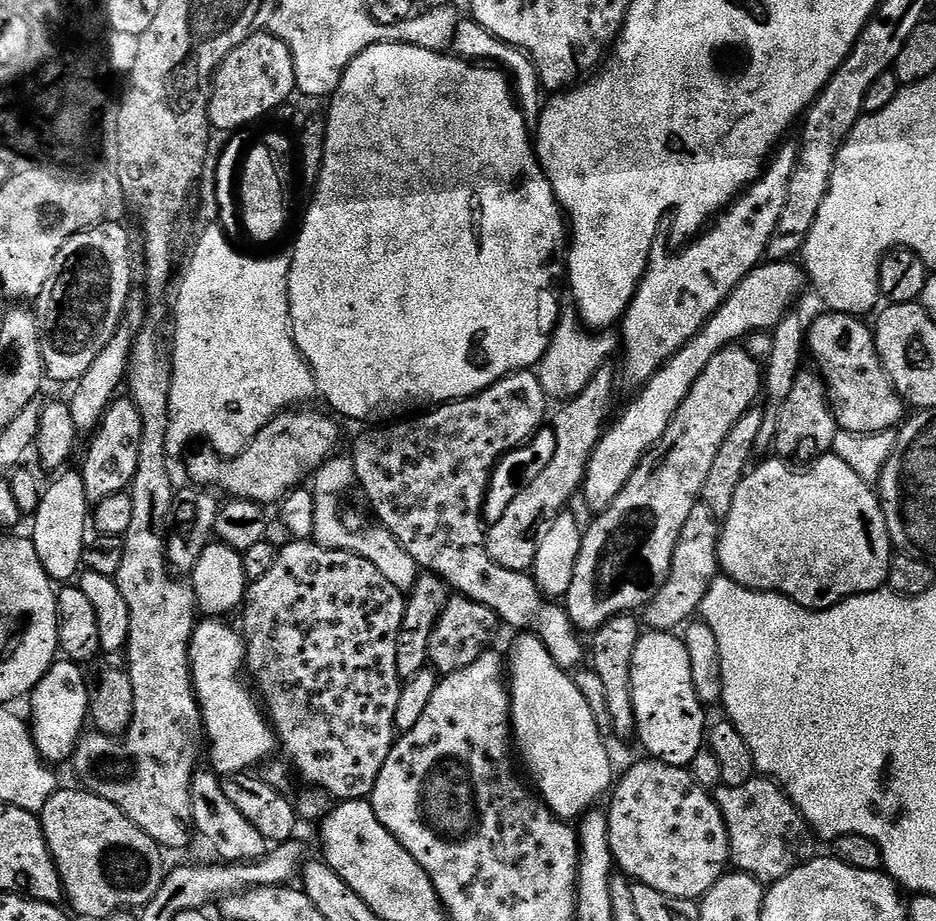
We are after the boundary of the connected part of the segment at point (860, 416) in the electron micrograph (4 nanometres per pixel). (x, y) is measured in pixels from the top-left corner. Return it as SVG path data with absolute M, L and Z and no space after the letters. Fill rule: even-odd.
M827 310L821 311L821 316L817 318L816 321L811 325L810 323L806 328L806 348L810 353L810 360L812 360L816 365L814 365L815 371L818 373L821 380L824 381L826 385L826 393L828 395L828 405L832 408L832 417L836 419L836 427L841 432L853 432L855 436L871 436L877 432L891 432L905 419L906 416L906 405L900 396L894 390L890 378L884 373L884 367L880 361L880 356L876 352L876 342L874 339L874 332L871 327L868 328L863 324L861 317L859 315L850 312L829 312Z

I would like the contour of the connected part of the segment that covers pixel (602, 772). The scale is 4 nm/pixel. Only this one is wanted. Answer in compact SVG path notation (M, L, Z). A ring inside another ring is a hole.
M520 634L516 640L516 645L512 648L512 657L509 655L506 660L506 672L510 677L510 699L512 701L512 739L526 764L526 768L534 780L533 785L537 790L541 800L549 809L560 819L573 821L579 819L585 812L589 811L593 804L603 793L604 795L611 789L614 782L612 776L612 762L608 756L608 750L605 746L605 737L600 735L598 730L598 722L594 722L594 713L590 711L590 705L586 703L586 698L582 698L582 690L578 690L575 679L565 669L558 666L558 662L554 662L554 658L550 658L550 650L546 650L546 646L540 641L539 636L535 634Z

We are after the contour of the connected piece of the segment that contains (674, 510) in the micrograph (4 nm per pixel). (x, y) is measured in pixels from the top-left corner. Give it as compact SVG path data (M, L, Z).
M726 346L718 354L714 354L714 358L710 358L710 362L702 370L702 374L694 386L690 390L690 394L682 402L682 406L678 406L678 410L672 416L670 426L662 438L657 442L649 452L640 459L639 466L634 470L634 474L630 474L630 480L626 482L626 486L618 494L618 498L614 498L614 502L606 509L605 512L599 513L595 517L596 520L592 525L587 525L586 531L583 533L580 542L580 553L578 554L578 562L574 566L574 578L570 582L570 590L566 597L566 607L568 616L572 620L572 625L577 632L581 634L591 634L596 632L610 618L622 616L625 614L635 613L637 610L643 609L649 600L654 598L654 594L658 594L658 590L662 590L662 586L666 586L666 578L670 578L670 566L674 558L674 546L680 537L682 526L686 526L686 518L690 518L690 510L694 510L697 500L700 499L700 491L706 482L706 474L710 474L710 466L714 462L714 458L718 454L718 446L722 446L726 434L730 434L730 426L734 426L734 422L738 422L738 418L742 418L742 414L746 414L748 409L757 403L756 395L762 392L762 368L755 358L748 352L745 352L740 346Z

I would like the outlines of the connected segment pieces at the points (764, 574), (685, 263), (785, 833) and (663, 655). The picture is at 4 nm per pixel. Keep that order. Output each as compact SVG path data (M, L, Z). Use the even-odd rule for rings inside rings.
M835 454L819 456L811 464L797 468L779 458L771 459L765 464L758 465L757 468L755 465L736 487L734 502L730 506L728 515L724 517L720 529L720 545L716 551L716 556L720 560L720 572L744 588L753 588L756 592L777 592L778 595L785 596L809 610L833 608L835 604L841 604L843 600L848 600L852 596L865 596L867 592L883 589L888 583L888 575L892 569L894 549L892 539L888 536L884 511L880 508L880 498L874 491L873 485L865 482L858 474L854 474L854 470L850 470L850 466L846 466L846 462L842 462L842 458L838 458Z
M795 143L777 147L774 155L767 161L766 167L760 173L760 179L749 184L723 212L715 217L711 226L705 227L695 238L687 244L677 247L677 252L669 256L653 255L648 262L648 269L636 287L634 298L628 304L622 317L624 324L624 340L622 336L622 352L624 361L618 364L618 384L621 389L633 388L639 390L668 361L681 346L697 336L702 326L720 309L722 302L750 274L757 264L765 259L770 238L776 232L778 218L782 214L782 206L786 206L786 194L790 174L796 165Z
M754 778L742 786L720 786L715 789L714 799L728 831L728 855L735 871L750 874L761 884L771 886L779 882L787 872L793 872L799 864L813 859L815 852L812 851L817 844L814 833L802 813L792 804L792 799L780 789L775 780Z
M645 631L638 646L634 646L634 658L630 670L630 686L634 698L634 718L636 719L635 739L645 748L647 755L670 766L688 768L698 753L706 748L705 705L700 703L690 678L690 656L679 635L671 632Z

